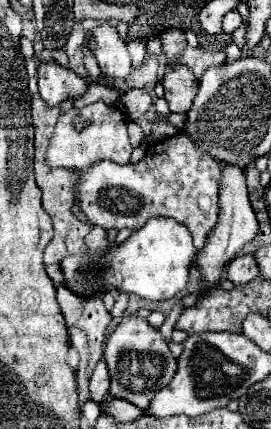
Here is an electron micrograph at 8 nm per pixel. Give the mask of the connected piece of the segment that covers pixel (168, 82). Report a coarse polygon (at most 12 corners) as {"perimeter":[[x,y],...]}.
{"perimeter":[[186,66],[168,68],[162,80],[172,112],[188,112],[198,82]]}

